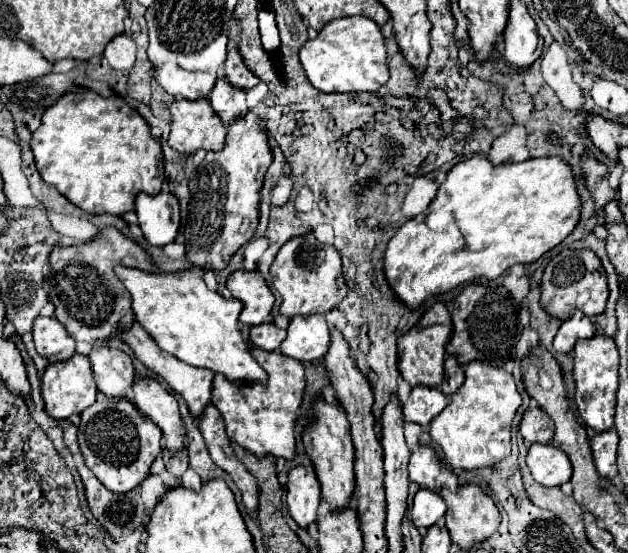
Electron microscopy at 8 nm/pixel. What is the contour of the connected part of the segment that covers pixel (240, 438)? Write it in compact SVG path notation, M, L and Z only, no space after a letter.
M252 348L252 356L258 360L262 368L268 372L268 386L256 382L232 382L216 374L212 404L220 410L228 438L238 446L250 450L258 458L274 456L290 460L296 454L296 436L294 426L298 420L298 408L302 404L306 378L304 366L296 358L282 356L278 352L264 352L260 348Z

